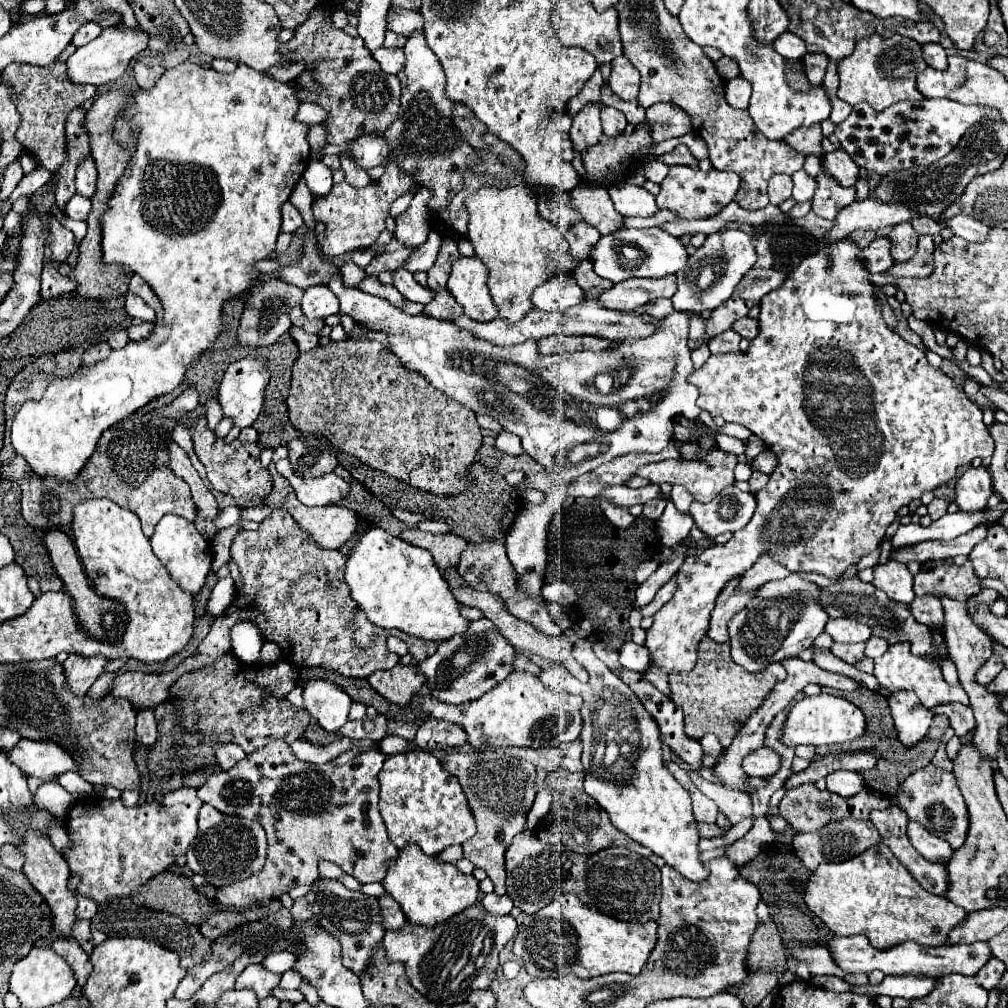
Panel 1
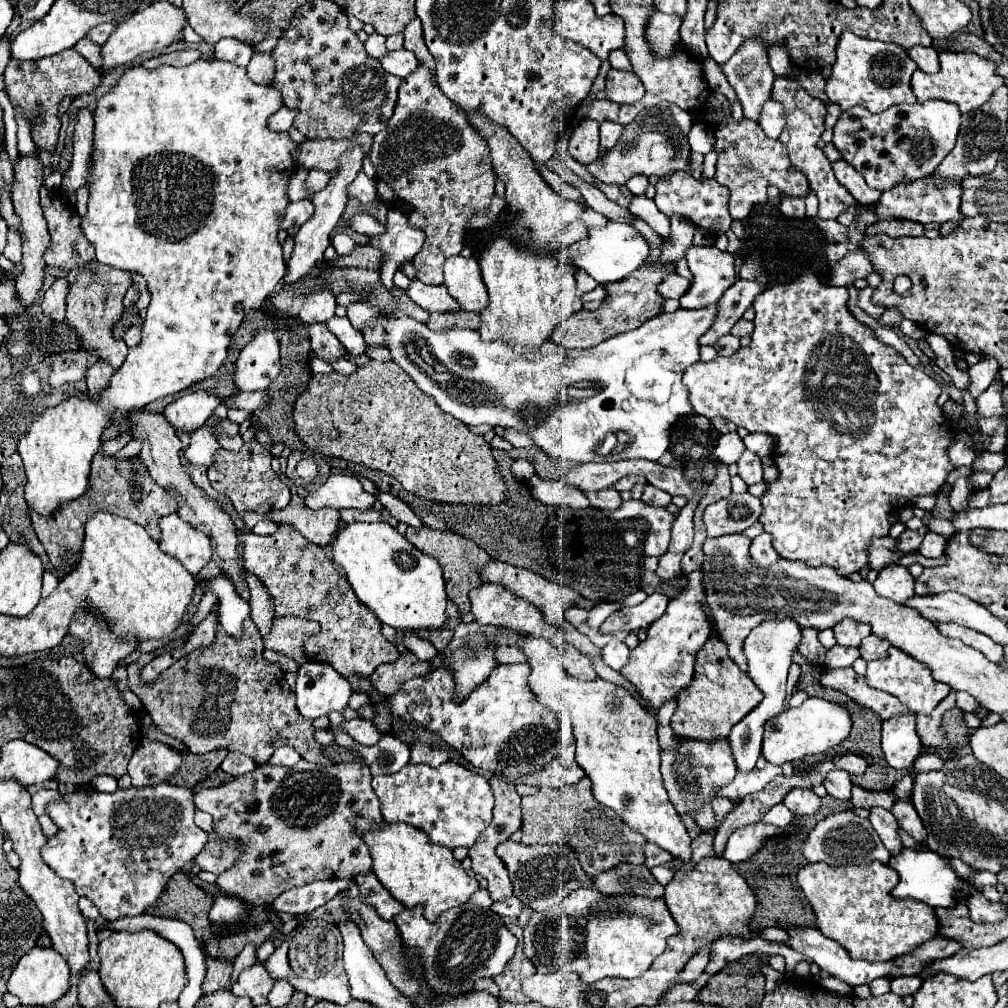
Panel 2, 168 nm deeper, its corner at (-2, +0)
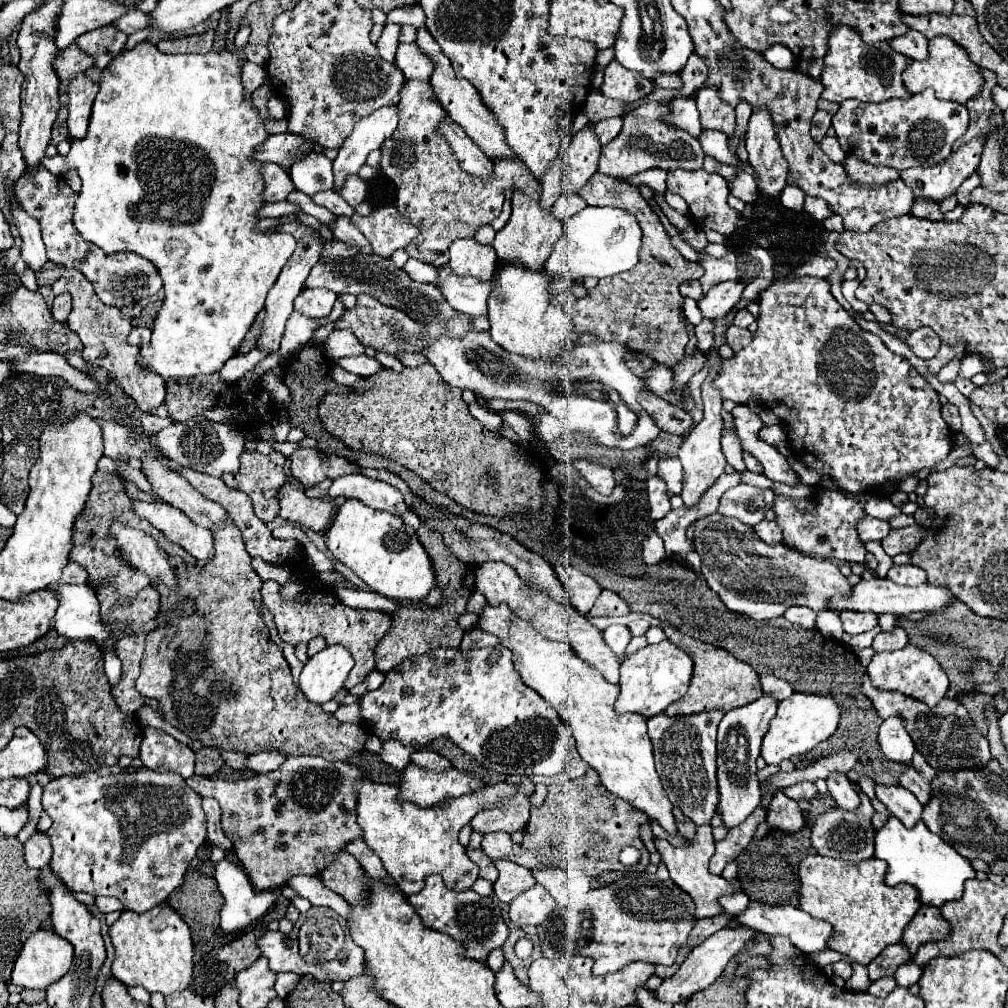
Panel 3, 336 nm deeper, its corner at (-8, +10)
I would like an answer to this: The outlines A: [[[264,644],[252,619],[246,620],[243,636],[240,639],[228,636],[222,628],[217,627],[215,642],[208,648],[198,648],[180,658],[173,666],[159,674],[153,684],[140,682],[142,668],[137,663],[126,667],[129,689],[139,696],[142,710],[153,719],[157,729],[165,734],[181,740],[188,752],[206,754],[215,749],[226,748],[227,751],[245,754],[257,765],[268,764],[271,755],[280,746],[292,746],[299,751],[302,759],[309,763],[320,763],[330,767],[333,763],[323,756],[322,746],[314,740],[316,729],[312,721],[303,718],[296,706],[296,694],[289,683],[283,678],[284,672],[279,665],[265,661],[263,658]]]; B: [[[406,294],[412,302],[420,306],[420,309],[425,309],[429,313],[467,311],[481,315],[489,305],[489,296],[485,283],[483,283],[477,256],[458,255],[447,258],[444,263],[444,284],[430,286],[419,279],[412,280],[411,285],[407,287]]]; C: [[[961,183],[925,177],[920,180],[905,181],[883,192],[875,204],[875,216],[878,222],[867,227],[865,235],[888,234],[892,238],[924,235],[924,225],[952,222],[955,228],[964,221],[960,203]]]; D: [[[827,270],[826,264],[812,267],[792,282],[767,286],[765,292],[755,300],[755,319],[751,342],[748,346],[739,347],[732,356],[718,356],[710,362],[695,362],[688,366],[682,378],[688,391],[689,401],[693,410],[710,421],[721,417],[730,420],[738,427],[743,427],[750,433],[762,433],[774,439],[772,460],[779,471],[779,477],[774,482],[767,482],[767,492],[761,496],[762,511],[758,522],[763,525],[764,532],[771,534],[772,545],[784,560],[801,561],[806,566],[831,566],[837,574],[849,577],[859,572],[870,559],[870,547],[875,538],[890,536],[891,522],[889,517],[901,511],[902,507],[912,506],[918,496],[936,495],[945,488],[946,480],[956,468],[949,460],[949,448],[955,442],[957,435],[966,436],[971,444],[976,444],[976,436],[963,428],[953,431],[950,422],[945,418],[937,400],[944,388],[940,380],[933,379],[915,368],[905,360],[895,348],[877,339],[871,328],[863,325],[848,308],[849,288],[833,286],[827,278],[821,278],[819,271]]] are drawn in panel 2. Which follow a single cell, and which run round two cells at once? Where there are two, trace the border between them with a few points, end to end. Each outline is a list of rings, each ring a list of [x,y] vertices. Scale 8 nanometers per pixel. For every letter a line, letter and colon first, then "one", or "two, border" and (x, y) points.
A: one
B: two, border (444, 284), (447, 292), (461, 310)
C: two, border (878, 221), (909, 220), (923, 225)
D: one

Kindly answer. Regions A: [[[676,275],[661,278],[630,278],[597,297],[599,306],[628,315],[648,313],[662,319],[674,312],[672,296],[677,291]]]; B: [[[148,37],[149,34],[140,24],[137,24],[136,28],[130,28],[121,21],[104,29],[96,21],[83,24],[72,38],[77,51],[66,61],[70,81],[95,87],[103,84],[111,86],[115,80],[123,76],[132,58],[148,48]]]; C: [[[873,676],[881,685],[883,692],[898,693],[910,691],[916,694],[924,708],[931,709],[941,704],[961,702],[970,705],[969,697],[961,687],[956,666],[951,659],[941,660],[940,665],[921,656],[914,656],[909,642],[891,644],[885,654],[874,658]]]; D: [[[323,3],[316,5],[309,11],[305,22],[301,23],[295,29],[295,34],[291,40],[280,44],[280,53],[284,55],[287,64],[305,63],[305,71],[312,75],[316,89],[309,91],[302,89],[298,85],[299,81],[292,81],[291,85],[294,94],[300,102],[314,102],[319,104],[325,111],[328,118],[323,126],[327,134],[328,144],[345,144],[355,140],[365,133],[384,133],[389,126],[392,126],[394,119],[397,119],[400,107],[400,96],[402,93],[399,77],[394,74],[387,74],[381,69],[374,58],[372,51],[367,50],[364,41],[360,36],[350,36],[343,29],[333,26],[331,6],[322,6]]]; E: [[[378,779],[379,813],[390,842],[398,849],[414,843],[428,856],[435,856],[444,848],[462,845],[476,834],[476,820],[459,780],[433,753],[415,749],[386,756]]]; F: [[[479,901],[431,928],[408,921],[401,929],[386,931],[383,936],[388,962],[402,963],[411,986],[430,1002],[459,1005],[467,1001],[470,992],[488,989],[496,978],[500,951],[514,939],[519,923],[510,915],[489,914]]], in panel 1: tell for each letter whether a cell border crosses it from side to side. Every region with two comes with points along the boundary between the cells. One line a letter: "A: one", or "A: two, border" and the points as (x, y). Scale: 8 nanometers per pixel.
A: two, border (670, 298), (654, 297), (646, 304), (644, 303), (631, 309), (620, 308), (618, 310)
B: two, border (102, 29), (93, 39), (77, 47)
C: two, border (940, 665), (943, 677), (950, 684), (959, 685)
D: one
E: one
F: one

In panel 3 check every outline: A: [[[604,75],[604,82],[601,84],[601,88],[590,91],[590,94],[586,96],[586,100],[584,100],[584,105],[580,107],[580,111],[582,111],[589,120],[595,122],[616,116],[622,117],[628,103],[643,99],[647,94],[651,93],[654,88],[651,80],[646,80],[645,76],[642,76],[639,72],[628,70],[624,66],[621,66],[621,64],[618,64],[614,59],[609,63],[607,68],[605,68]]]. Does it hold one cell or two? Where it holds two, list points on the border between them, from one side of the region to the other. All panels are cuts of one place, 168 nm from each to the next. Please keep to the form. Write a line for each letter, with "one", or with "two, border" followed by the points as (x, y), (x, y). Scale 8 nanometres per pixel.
A: two, border (597, 91), (609, 98), (619, 99), (626, 104)

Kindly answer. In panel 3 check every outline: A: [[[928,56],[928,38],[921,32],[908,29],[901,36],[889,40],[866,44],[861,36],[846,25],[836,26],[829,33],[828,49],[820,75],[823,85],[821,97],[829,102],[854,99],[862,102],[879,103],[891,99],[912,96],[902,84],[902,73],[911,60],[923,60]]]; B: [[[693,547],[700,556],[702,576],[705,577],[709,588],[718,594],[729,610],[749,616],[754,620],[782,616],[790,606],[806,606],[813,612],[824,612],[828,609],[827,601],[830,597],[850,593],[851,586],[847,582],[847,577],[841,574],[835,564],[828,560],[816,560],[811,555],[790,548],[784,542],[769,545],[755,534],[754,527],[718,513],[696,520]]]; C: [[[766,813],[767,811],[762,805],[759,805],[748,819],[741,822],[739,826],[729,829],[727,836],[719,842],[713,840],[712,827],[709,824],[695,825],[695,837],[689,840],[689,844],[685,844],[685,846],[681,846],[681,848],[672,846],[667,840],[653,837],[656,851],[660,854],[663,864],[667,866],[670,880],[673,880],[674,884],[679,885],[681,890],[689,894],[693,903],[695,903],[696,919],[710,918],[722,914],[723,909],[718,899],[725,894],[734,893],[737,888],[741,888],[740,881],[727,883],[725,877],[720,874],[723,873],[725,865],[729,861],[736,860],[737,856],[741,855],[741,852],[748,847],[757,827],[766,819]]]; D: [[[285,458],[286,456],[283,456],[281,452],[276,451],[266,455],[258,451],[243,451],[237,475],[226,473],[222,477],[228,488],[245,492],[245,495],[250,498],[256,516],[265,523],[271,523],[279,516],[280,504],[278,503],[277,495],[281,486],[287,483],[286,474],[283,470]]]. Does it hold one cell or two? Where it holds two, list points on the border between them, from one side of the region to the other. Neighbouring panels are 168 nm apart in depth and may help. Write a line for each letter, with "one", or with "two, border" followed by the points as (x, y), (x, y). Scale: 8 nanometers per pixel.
A: two, border (886, 40), (895, 51), (911, 59)
B: one
C: two, border (716, 842), (708, 862), (708, 869), (712, 873), (719, 875)
D: one

